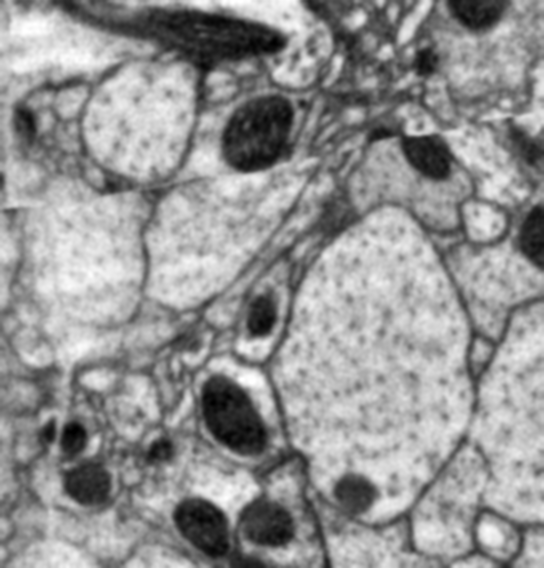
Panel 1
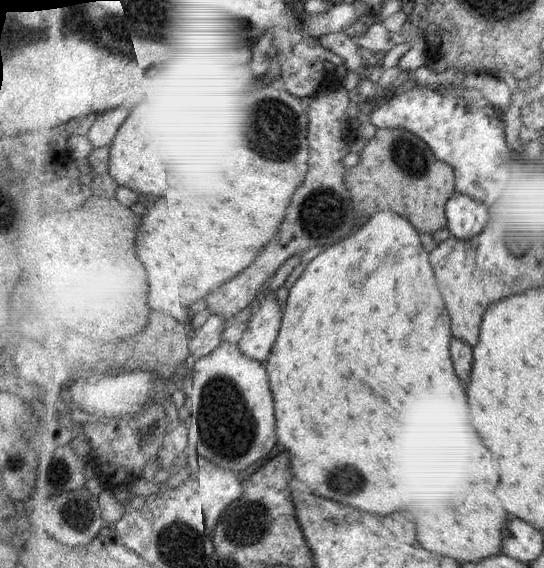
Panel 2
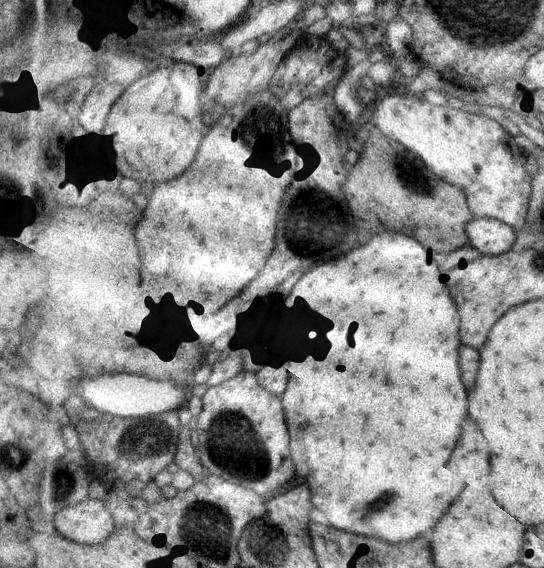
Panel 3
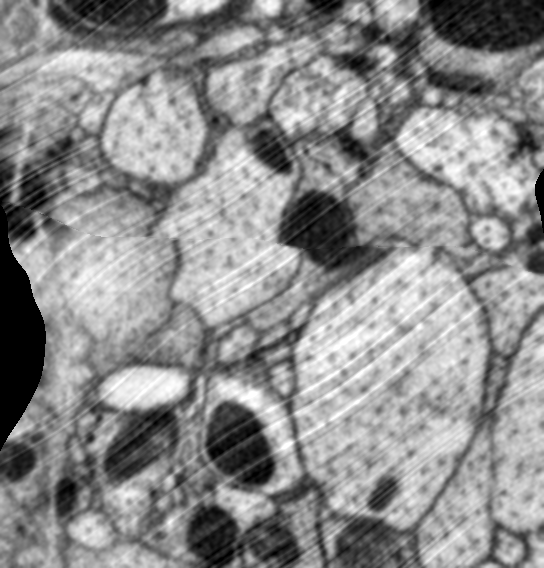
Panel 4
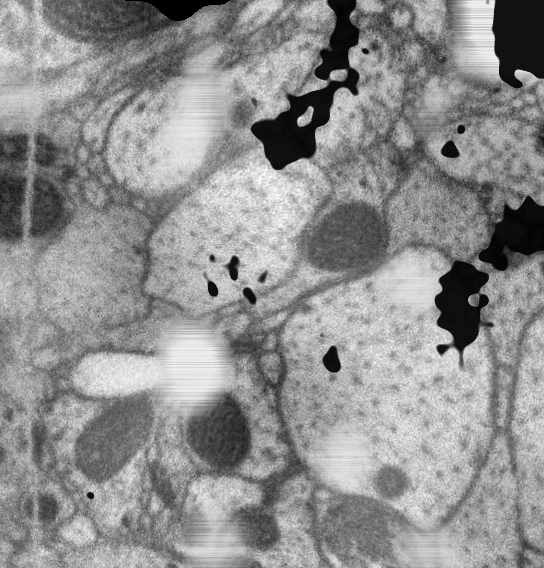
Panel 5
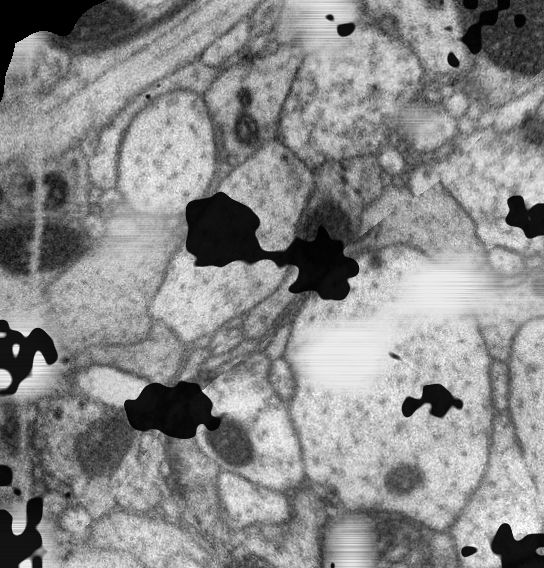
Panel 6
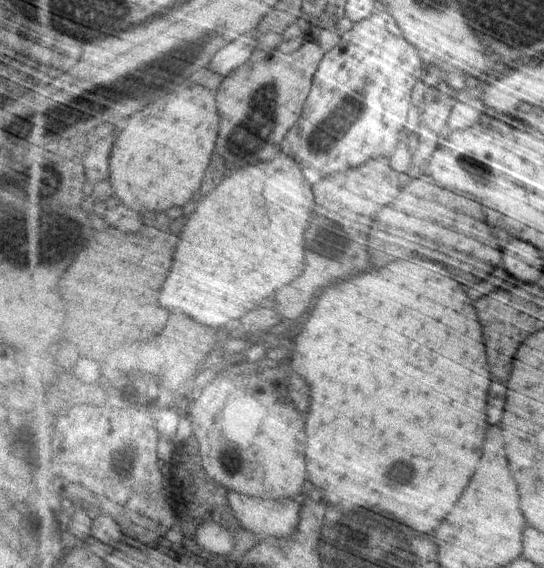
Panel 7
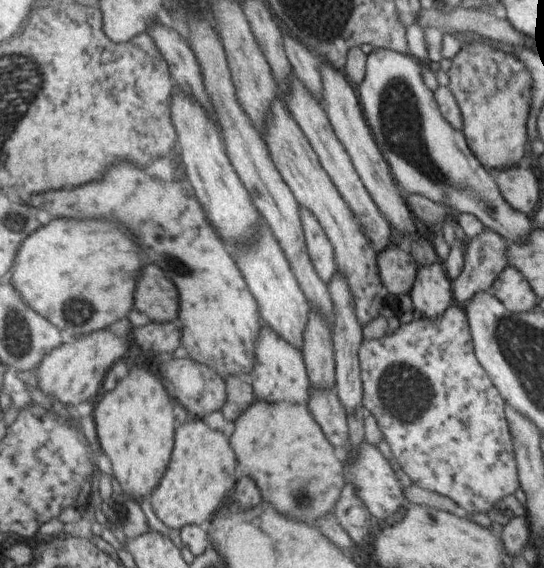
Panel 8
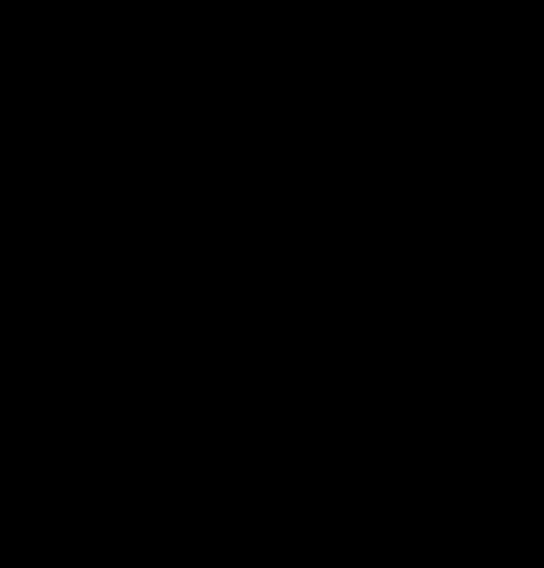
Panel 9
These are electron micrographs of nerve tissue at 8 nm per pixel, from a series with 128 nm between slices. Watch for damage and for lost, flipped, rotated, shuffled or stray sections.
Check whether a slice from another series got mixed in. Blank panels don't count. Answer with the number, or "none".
8

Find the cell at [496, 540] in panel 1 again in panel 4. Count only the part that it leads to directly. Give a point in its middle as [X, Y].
[510, 550]

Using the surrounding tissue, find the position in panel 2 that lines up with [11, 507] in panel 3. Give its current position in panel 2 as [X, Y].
[5, 510]

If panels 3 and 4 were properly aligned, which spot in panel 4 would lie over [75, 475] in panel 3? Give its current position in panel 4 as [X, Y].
[80, 478]

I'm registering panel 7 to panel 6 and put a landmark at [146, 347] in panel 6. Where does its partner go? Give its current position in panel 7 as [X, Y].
[161, 335]

